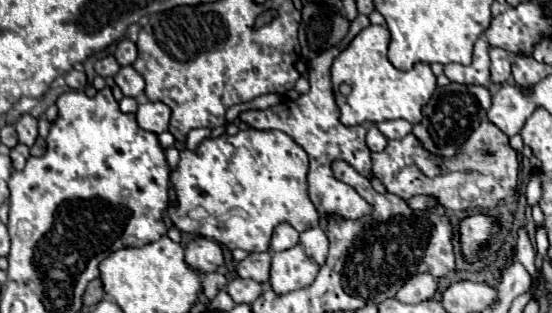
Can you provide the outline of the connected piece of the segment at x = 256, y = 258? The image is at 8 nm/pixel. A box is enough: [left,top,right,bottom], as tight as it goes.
[236,252,270,284]

